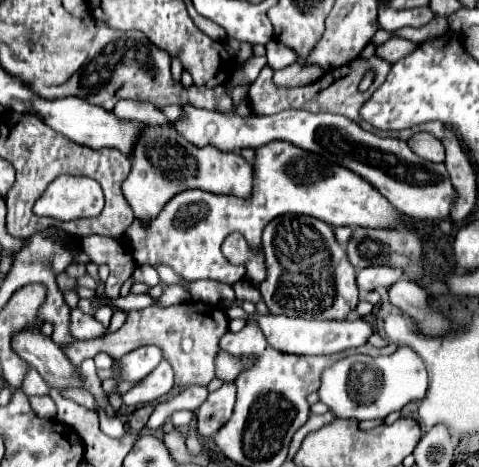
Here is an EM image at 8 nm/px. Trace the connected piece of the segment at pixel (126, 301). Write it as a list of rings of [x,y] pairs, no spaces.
[[[129,293],[127,297],[119,297],[117,301],[111,301],[113,305],[121,307],[121,309],[143,309],[147,305],[153,303],[153,297],[151,295],[137,295],[137,293]]]

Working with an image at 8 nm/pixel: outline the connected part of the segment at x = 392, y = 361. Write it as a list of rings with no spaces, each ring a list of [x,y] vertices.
[[[399,347],[389,357],[349,355],[337,359],[321,373],[321,385],[317,389],[319,399],[339,419],[385,419],[393,411],[401,411],[407,403],[419,401],[427,393],[427,371],[409,347]]]

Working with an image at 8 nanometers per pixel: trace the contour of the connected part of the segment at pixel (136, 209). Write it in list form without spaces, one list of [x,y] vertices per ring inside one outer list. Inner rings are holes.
[[[123,99],[115,105],[115,115],[121,121],[139,121],[145,125],[131,151],[131,175],[123,181],[123,195],[135,217],[143,221],[153,219],[173,195],[193,187],[209,193],[239,197],[249,195],[253,187],[253,167],[239,153],[221,153],[213,145],[197,147],[189,143],[175,131],[173,125],[159,123],[159,117],[165,115],[151,103]]]

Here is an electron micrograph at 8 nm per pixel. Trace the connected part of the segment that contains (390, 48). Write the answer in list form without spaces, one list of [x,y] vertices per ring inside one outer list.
[[[391,37],[391,39],[387,39],[383,45],[379,45],[375,49],[375,55],[381,57],[381,59],[385,59],[385,61],[389,61],[389,63],[393,63],[393,61],[405,57],[405,53],[411,53],[413,47],[417,47],[413,41]]]

